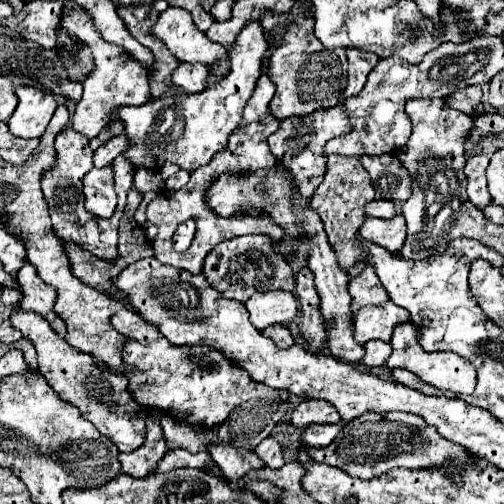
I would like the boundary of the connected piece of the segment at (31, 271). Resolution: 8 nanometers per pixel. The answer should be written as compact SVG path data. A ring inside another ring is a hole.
M26 262L18 270L18 284L20 284L20 290L22 290L20 310L36 312L36 314L44 316L50 322L50 326L54 328L54 332L64 338L66 336L66 324L62 322L62 318L52 308L54 300L56 300L56 290L52 286L48 286L36 274L36 268L30 262Z

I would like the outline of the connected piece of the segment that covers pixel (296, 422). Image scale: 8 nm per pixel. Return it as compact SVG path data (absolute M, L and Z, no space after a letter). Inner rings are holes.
M302 400L292 410L292 426L304 428L310 424L334 424L340 420L336 408L326 400Z

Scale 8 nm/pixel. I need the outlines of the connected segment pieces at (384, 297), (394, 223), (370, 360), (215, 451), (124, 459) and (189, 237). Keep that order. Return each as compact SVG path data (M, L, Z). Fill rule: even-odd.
M366 264L366 268L358 276L350 278L348 290L352 296L352 304L350 304L352 314L356 314L364 306L380 306L382 302L390 300L386 290L378 282L374 266L370 266L370 264Z
M398 214L390 220L380 220L380 218L364 218L364 224L358 230L360 238L370 240L382 248L386 248L388 252L396 254L406 238L406 222L404 218Z
M370 340L364 344L366 354L362 358L362 362L358 362L364 368L376 368L382 366L386 362L386 358L390 356L390 344L382 342L382 340Z
M224 444L210 446L210 456L216 462L216 466L222 470L226 482L232 488L238 488L240 478L244 478L250 470L258 470L266 466L254 452L238 450L238 448L224 446Z
M148 416L146 442L134 452L120 454L122 472L126 472L134 478L144 478L144 476L152 474L158 468L158 462L166 452L168 450L166 450L166 442L162 438L158 416Z
M194 218L186 220L182 226L178 226L178 230L174 232L174 250L178 250L178 252L186 250L190 246L190 242L194 240L194 230L196 230Z

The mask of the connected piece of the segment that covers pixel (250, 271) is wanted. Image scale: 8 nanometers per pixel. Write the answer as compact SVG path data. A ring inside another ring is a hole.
M242 236L222 242L206 256L204 276L224 298L234 298L240 302L248 302L254 292L294 290L294 272L286 258L276 252L276 246L268 236Z

